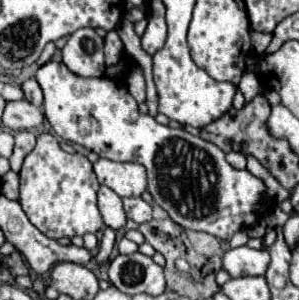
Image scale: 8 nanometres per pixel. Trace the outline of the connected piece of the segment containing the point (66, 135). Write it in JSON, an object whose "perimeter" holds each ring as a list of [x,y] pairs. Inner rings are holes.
{"perimeter":[[[55,61],[37,69],[37,81],[45,95],[43,111],[55,135],[111,161],[141,163],[147,169],[147,191],[177,225],[229,241],[239,229],[247,229],[263,215],[265,185],[261,179],[249,171],[233,169],[213,143],[139,113],[137,101],[123,83],[109,77],[77,77]]]}

